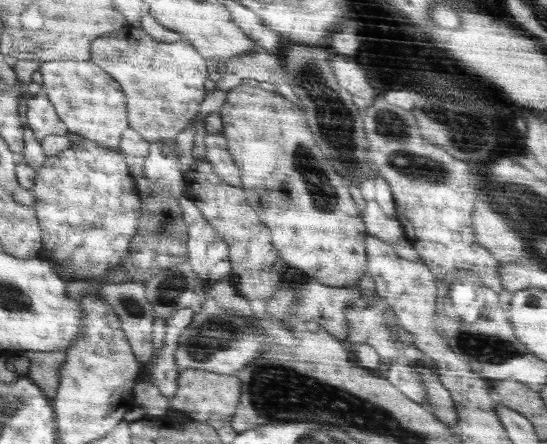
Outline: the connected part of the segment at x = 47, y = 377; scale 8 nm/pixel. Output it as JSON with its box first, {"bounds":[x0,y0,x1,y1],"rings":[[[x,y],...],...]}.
{"bounds":[23,351,68,398],"rings":[[[26,351],[23,353],[31,361],[30,376],[50,398],[58,398],[62,383],[62,368],[68,360],[68,352]]]}

